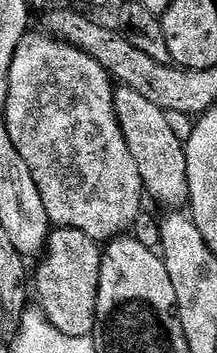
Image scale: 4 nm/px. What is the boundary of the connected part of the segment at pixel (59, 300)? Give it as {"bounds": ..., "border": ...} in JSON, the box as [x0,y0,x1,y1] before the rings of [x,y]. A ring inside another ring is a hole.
{"bounds":[34,227,102,337],"border":[[[56,227],[49,232],[48,244],[39,258],[40,266],[34,269],[34,297],[46,319],[62,335],[71,337],[92,337],[96,331],[96,312],[98,311],[98,287],[100,286],[100,268],[102,267],[102,249],[90,235],[77,229]]]}

